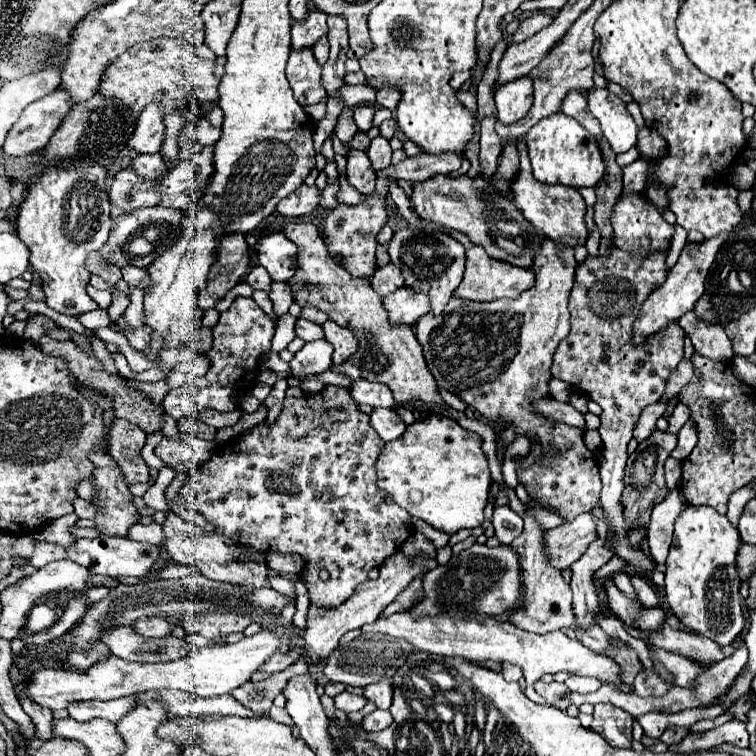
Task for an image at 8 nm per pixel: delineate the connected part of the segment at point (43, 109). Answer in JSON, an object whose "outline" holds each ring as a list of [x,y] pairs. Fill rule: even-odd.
{"outline":[[[58,86],[54,94],[28,104],[20,120],[8,132],[2,150],[10,156],[24,156],[42,150],[72,106],[74,102],[68,98],[68,92],[62,90],[62,86]]]}

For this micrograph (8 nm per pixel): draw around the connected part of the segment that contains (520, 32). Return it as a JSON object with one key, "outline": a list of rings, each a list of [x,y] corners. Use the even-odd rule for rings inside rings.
{"outline":[[[530,16],[530,18],[522,20],[520,26],[518,26],[518,30],[514,32],[512,40],[514,40],[514,42],[524,42],[526,38],[534,36],[538,30],[542,30],[544,26],[548,26],[550,20],[552,20],[550,16]]]}

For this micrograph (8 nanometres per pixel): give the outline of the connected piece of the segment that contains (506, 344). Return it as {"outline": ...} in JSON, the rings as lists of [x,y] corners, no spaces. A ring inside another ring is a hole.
{"outline":[[[550,238],[540,240],[540,254],[536,254],[532,270],[536,272],[536,284],[522,292],[514,300],[496,300],[496,302],[464,302],[464,298],[452,296],[444,314],[424,314],[416,322],[416,338],[424,346],[426,364],[436,378],[436,382],[448,392],[462,398],[470,408],[480,412],[484,418],[502,426],[504,422],[512,422],[516,434],[526,434],[530,440],[538,438],[544,456],[528,470],[518,468],[518,480],[524,482],[528,494],[540,500],[546,506],[556,508],[566,520],[576,518],[578,514],[589,512],[597,518],[607,521],[607,515],[600,506],[600,472],[594,454],[582,442],[582,428],[574,428],[562,422],[554,422],[550,418],[532,414],[530,402],[548,394],[548,382],[552,378],[550,364],[552,354],[560,340],[568,336],[570,330],[570,312],[568,312],[568,296],[574,284],[574,268],[576,268],[574,248],[564,246],[562,242],[552,242]]]}

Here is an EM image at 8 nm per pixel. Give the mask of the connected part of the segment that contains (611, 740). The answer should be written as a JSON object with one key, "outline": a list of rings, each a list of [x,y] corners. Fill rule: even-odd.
{"outline":[[[596,704],[592,730],[602,734],[602,738],[614,748],[632,746],[632,724],[634,716],[614,704]]]}

